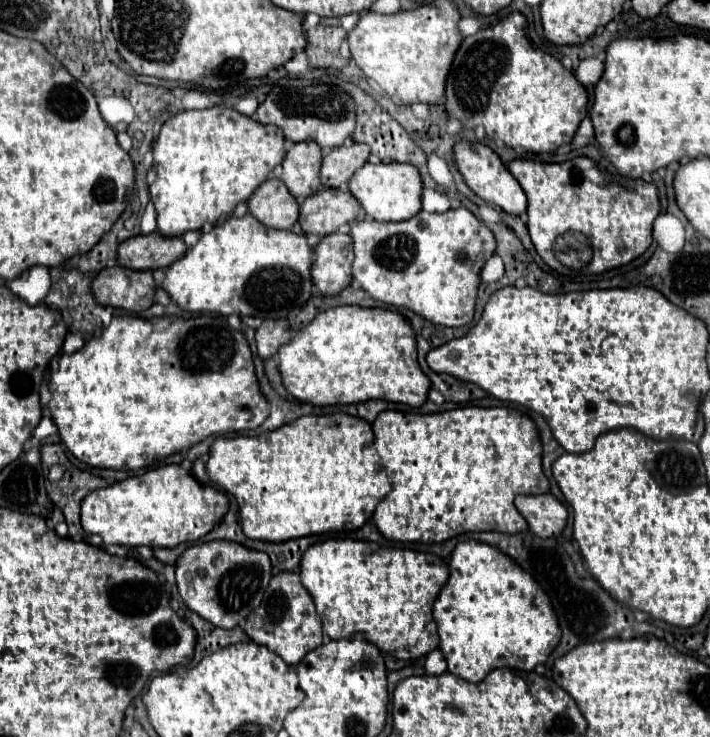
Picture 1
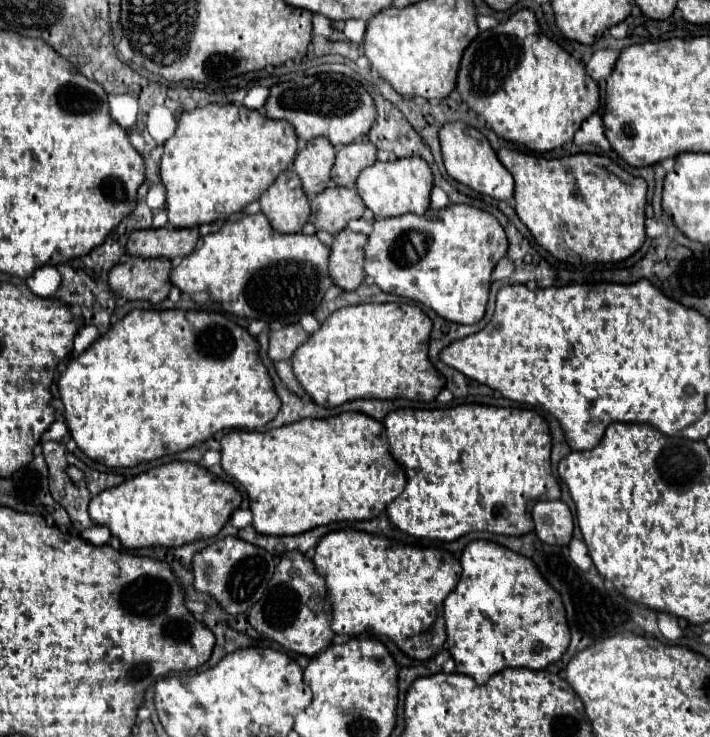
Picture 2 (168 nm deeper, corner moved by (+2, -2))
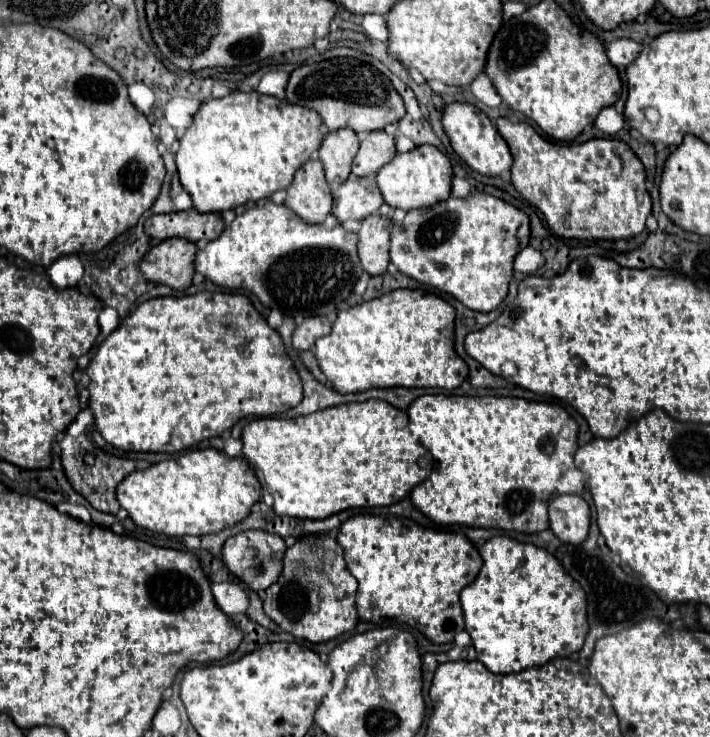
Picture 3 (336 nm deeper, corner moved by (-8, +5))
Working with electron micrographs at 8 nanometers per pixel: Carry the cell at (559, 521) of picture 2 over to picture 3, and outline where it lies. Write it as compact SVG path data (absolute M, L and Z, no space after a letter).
M563 494L549 502L549 522L553 534L569 544L585 542L589 534L591 510L577 494Z

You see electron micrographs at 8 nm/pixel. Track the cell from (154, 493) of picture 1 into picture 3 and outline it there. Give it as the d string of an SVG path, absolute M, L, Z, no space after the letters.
M215 448L193 450L177 460L165 460L147 470L131 472L117 488L117 500L135 520L135 524L167 536L187 536L187 534L205 536L221 532L247 518L251 514L253 504L259 502L259 496L261 496L261 482L251 464L247 464L245 458L229 458L225 452Z

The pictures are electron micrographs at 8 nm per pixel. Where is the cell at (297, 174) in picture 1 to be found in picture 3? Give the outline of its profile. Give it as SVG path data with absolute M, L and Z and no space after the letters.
M351 128L329 132L319 148L319 160L323 162L327 182L335 188L351 174L351 162L359 150L359 138Z

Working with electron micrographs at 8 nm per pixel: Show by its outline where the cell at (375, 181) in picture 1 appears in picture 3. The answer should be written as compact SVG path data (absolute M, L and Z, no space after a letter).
M425 144L405 154L397 154L377 174L377 184L385 202L393 208L403 208L403 210L429 208L441 200L447 200L451 194L451 180L453 180L451 160L439 148Z

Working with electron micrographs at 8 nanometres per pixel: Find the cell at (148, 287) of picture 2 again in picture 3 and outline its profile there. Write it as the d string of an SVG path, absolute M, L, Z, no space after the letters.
M169 238L155 244L141 260L141 272L149 282L167 284L173 290L191 286L195 274L197 244L185 238Z

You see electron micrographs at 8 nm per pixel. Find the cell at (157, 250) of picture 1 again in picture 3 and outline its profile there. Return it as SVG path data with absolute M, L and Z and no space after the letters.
M195 208L171 214L155 214L147 218L145 232L155 240L167 240L173 236L197 240L215 240L225 228L221 214L201 214Z

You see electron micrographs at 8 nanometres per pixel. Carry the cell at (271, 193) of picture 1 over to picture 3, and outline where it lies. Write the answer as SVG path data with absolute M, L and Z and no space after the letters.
M309 160L297 170L293 184L287 188L285 204L309 224L325 222L333 208L333 196L319 160Z

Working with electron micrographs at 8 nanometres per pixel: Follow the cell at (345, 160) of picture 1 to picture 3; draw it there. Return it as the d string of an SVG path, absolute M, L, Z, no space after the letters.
M383 130L369 132L353 160L355 176L371 176L397 154L395 138Z

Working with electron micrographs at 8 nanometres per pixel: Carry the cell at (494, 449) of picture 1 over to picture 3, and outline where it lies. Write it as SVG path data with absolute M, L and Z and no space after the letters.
M421 396L409 410L413 436L431 452L437 470L411 492L411 502L439 526L465 524L475 528L501 528L525 534L549 528L547 506L557 494L581 494L587 476L573 464L577 452L577 422L557 402L529 402L511 396Z

